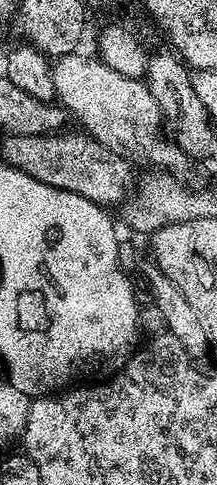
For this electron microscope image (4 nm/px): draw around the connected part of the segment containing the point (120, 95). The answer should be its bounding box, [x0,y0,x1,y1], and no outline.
[51,56,189,174]

